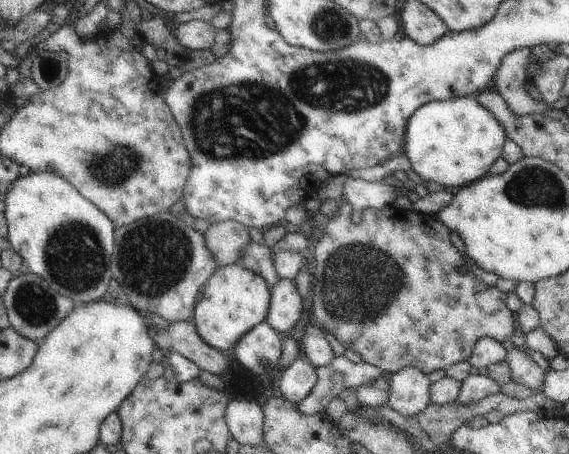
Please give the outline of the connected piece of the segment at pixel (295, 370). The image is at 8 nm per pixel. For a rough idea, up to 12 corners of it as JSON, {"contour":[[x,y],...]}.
{"contour":[[308,359],[288,365],[278,384],[289,403],[301,403],[317,383]]}

